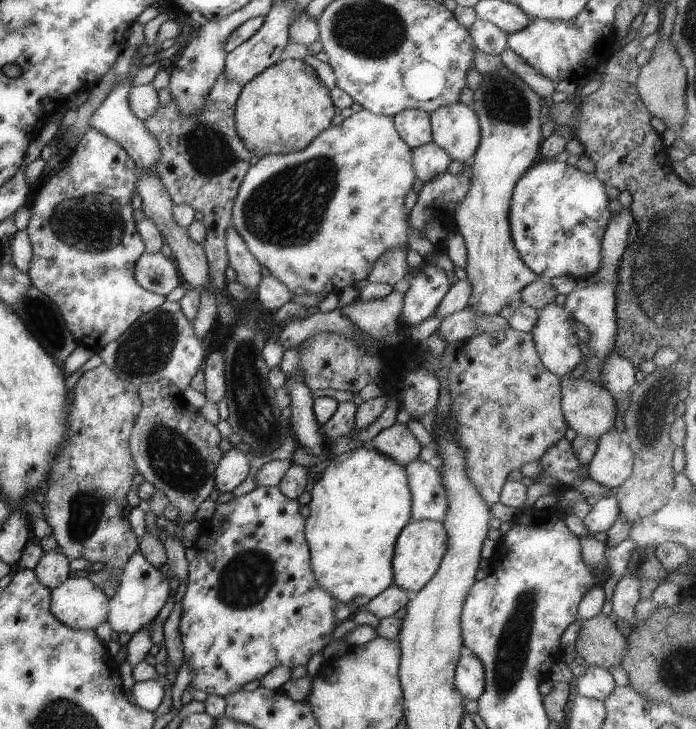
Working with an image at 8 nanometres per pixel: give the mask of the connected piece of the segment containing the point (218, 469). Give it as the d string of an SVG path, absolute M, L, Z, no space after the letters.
M231 447L229 452L222 453L214 470L215 489L219 493L228 493L247 478L251 457L251 453L241 452L236 447Z

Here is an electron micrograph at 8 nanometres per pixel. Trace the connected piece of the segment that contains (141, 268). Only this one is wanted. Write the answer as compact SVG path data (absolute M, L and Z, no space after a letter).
M144 250L133 266L137 284L156 296L165 297L173 288L182 284L173 257L163 256L161 251L147 254Z

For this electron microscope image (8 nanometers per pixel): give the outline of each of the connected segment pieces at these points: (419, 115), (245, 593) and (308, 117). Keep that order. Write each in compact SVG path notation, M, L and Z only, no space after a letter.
M407 108L396 112L392 119L397 134L410 149L432 141L430 113Z
M255 487L243 496L233 497L229 502L216 503L212 516L208 520L200 522L199 536L193 542L191 548L185 550L187 560L187 576L185 591L180 600L181 614L179 614L179 636L181 636L182 658L185 666L191 670L192 678L188 688L201 690L205 694L215 696L227 696L240 691L241 686L252 680L260 680L275 666L295 668L297 665L305 665L307 660L313 656L331 640L333 630L337 626L337 619L334 617L334 607L337 600L329 596L327 592L317 586L313 570L311 570L309 550L304 536L304 519L299 513L299 506L296 500L285 498L278 487Z
M279 59L242 86L233 114L237 136L241 138L241 142L245 144L245 148L251 152L252 156L257 158L266 154L301 150L331 124L335 110L329 94L329 89L317 78L311 66L299 60Z

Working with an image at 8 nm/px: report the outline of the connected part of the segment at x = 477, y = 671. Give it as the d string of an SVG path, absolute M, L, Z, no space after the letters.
M468 652L461 653L455 665L453 682L463 698L462 705L469 700L478 700L484 691L485 679L483 665L477 657Z

